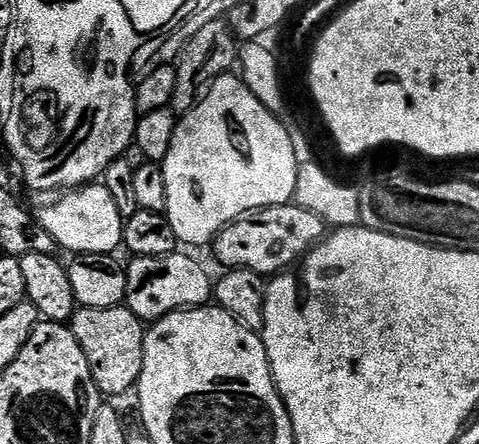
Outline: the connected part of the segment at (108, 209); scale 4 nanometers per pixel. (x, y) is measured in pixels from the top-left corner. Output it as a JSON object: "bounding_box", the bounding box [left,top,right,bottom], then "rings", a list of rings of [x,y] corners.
{"bounding_box":[39,183,124,255],"rings":[[[104,183],[81,185],[79,189],[65,192],[53,205],[39,210],[42,227],[54,235],[57,246],[68,255],[82,253],[115,254],[121,248],[124,239],[124,217],[118,211],[117,194],[111,193]]]}

